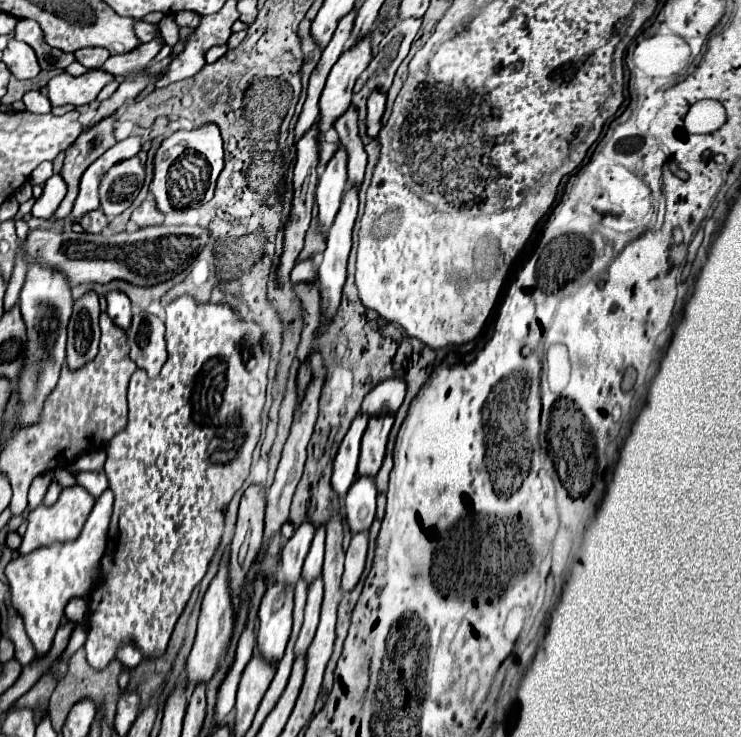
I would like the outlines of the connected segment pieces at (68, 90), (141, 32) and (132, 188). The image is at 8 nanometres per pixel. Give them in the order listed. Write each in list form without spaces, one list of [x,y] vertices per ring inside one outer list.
[[[91,70],[83,76],[71,76],[71,74],[59,74],[49,80],[47,84],[47,96],[51,106],[81,106],[89,104],[97,98],[99,90],[111,82],[113,76],[101,70]]]
[[[139,20],[139,22],[135,24],[135,34],[139,36],[141,42],[151,42],[151,40],[155,40],[155,38],[159,36],[159,30],[157,30],[155,24],[147,24],[147,22]]]
[[[137,156],[115,164],[101,180],[99,188],[101,210],[109,218],[119,216],[137,198],[143,180],[145,180],[145,166]]]

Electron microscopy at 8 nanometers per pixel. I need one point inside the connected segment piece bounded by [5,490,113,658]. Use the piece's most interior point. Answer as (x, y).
(41, 583)

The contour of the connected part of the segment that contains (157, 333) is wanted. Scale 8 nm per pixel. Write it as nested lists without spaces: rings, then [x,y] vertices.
[[[147,312],[135,314],[129,328],[129,348],[129,356],[137,364],[137,368],[155,378],[167,362],[165,324],[157,316],[151,316]]]

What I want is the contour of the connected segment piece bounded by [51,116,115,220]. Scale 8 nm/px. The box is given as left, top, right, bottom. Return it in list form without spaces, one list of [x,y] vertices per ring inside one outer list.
[[[109,116],[107,120],[101,120],[97,126],[81,132],[79,138],[75,140],[75,144],[71,144],[71,148],[67,148],[65,166],[63,166],[63,172],[61,172],[63,180],[67,184],[67,194],[61,200],[55,214],[51,216],[51,220],[61,220],[71,212],[73,202],[77,198],[77,188],[79,188],[79,180],[81,180],[83,172],[103,152],[107,152],[115,144],[113,126],[115,126],[115,116]]]

